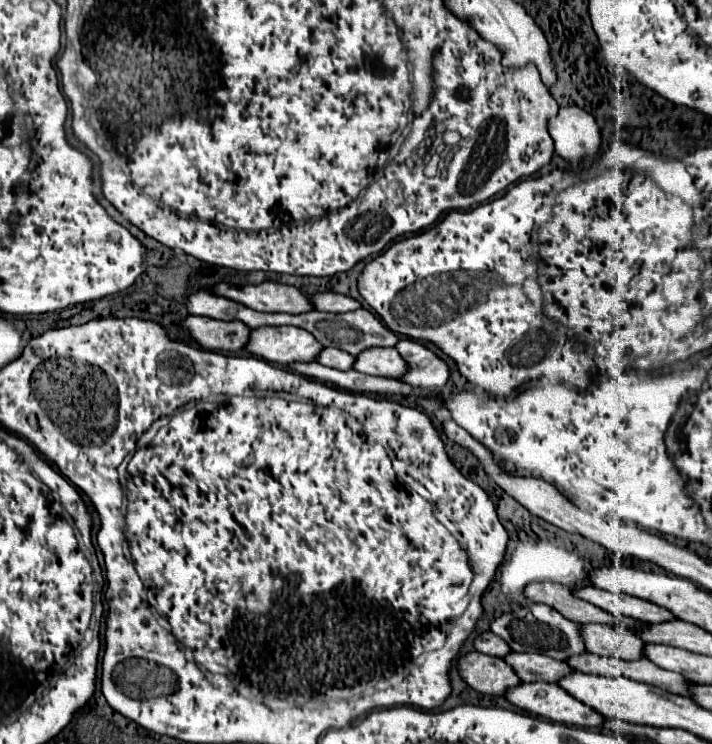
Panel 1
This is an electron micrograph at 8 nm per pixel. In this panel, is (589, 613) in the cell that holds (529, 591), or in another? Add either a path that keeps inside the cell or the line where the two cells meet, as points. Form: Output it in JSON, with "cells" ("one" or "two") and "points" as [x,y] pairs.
{"cells":"one","points":[[561,600]]}

